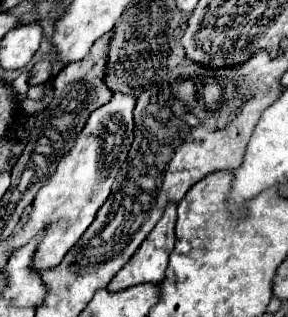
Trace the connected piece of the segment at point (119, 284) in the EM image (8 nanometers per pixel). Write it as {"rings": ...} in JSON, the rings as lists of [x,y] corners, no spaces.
{"rings":[[[170,201],[164,209],[162,219],[146,237],[146,241],[142,241],[132,259],[108,283],[110,291],[122,291],[138,283],[160,283],[164,279],[168,255],[174,249],[174,221],[176,203]]]}

